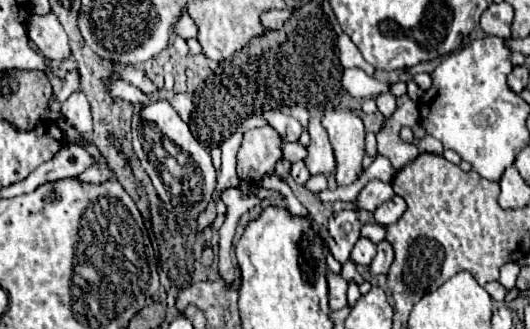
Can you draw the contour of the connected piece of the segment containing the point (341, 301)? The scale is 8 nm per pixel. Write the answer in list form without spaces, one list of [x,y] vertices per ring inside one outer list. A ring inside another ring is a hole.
[[[327,272],[327,284],[329,284],[329,308],[331,310],[341,310],[347,306],[347,282],[333,274]]]

